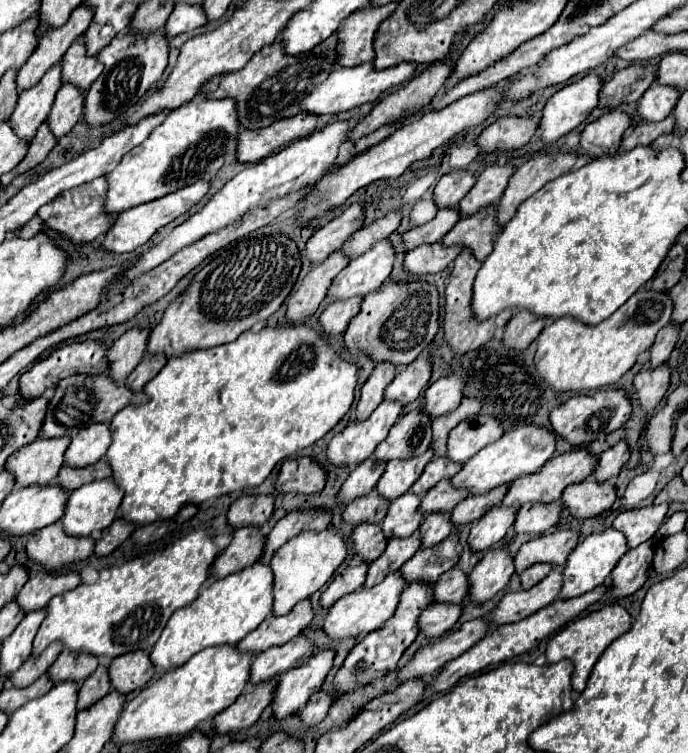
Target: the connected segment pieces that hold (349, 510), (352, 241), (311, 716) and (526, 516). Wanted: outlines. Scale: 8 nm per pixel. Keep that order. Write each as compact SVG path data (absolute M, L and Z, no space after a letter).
M372 491L370 495L352 501L346 505L342 519L348 525L360 525L360 523L380 523L388 511L390 503L384 503L384 499Z
M388 213L386 217L382 217L380 221L358 229L344 245L342 245L342 253L348 255L348 259L360 257L362 253L366 253L374 243L386 239L390 233L396 231L396 227L400 225L402 213Z
M324 691L314 693L314 695L310 697L310 701L306 703L306 707L300 711L300 721L302 721L302 725L306 725L306 727L318 725L318 723L326 717L332 701L334 701L334 697L330 697L330 695L324 693Z
M526 503L524 507L520 507L516 521L514 521L514 531L520 533L534 533L534 535L542 535L546 533L550 527L554 527L560 519L560 511L562 511L562 503L550 503L550 505L536 505L536 503Z

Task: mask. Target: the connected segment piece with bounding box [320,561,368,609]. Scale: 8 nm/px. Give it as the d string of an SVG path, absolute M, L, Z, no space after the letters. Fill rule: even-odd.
M362 561L348 565L348 567L328 585L328 589L322 593L320 605L322 605L324 609L328 609L328 607L332 607L340 597L344 597L344 595L354 593L356 589L360 589L362 583L364 583L364 579L366 579L366 569L368 569L368 565L362 563Z

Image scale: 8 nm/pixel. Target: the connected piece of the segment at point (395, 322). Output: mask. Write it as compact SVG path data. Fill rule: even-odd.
M412 281L412 283L384 283L376 293L366 295L362 301L360 313L352 319L344 333L344 345L346 349L360 349L376 363L396 363L396 367L410 365L434 339L438 333L438 291L434 285L424 281Z

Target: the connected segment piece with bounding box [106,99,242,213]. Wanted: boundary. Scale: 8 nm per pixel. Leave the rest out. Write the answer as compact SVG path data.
M202 99L202 101L190 101L186 105L180 105L174 109L162 125L158 125L144 143L128 151L116 171L108 175L108 195L106 195L106 211L110 213L122 213L126 209L132 209L140 203L148 203L152 199L158 199L160 195L168 195L172 191L178 191L180 187L192 185L200 179L212 179L220 167L236 155L238 145L238 133L242 131L242 125L238 121L236 111L236 99Z

